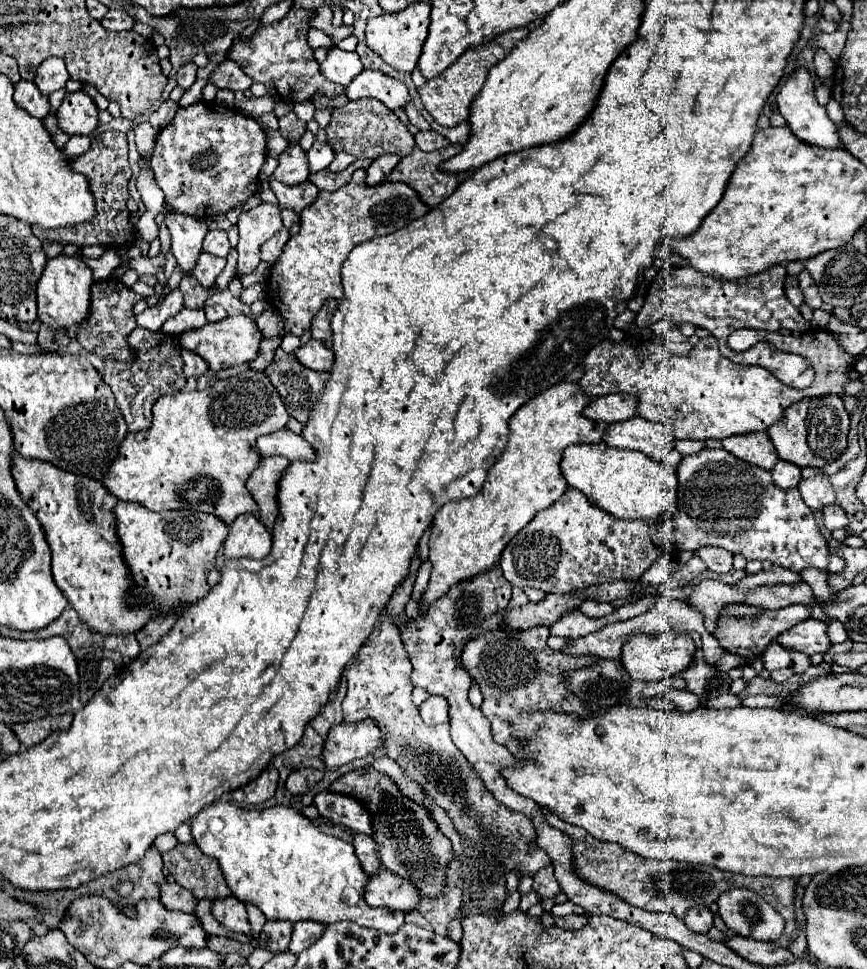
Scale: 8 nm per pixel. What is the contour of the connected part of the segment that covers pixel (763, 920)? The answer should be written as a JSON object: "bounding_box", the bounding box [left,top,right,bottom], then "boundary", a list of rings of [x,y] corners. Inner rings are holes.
{"bounding_box":[718,890,784,942],"boundary":[[[730,890],[722,894],[718,908],[726,926],[740,936],[772,942],[784,934],[784,918],[752,890]]]}

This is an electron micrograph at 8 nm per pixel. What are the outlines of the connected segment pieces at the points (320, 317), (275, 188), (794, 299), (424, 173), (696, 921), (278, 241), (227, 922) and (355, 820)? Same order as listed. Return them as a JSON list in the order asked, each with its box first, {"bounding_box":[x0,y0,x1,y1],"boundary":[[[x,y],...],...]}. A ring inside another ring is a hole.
[{"bounding_box":[312,298,336,348],"boundary":[[[330,298],[324,302],[324,306],[320,308],[320,312],[312,318],[312,338],[326,342],[328,348],[332,348],[332,328],[330,328],[330,318],[332,318],[332,310],[336,308],[336,300]]]},{"bounding_box":[268,176,320,212],"boundary":[[[270,176],[268,184],[270,184],[272,192],[276,194],[280,208],[292,208],[294,212],[302,212],[320,194],[320,190],[312,182],[308,182],[308,180],[298,184],[298,186],[286,186],[286,184],[278,182],[274,176]]]},{"bounding_box":[786,276,804,308],"boundary":[[[788,276],[786,278],[786,296],[788,296],[788,300],[798,308],[800,304],[804,304],[804,298],[802,298],[802,290],[800,290],[800,286],[798,286],[798,278],[794,278],[794,276]]]},{"bounding_box":[386,144,460,208],"boundary":[[[452,144],[438,152],[422,152],[414,148],[410,156],[398,162],[386,180],[412,186],[430,208],[436,208],[454,192],[456,184],[460,182],[460,172],[446,172],[440,168],[440,164],[456,156],[460,150],[460,144]]]},{"bounding_box":[684,906,714,934],"boundary":[[[694,906],[686,912],[684,922],[690,930],[698,934],[708,934],[708,930],[714,926],[714,914],[706,906]]]},{"bounding_box":[262,228,290,262],"boundary":[[[282,228],[280,232],[276,232],[276,234],[262,246],[262,260],[264,260],[264,262],[276,262],[278,256],[282,254],[284,244],[288,242],[288,238],[290,238],[288,228]]]},{"bounding_box":[212,896,250,934],"boundary":[[[230,896],[222,900],[214,900],[212,914],[224,928],[242,932],[242,934],[250,934],[250,924],[246,918],[246,904],[238,902],[238,898]]]},{"bounding_box":[314,790,374,836],"boundary":[[[326,790],[314,796],[314,804],[322,818],[328,818],[336,824],[344,824],[354,832],[374,836],[374,816],[370,816],[366,804],[358,802],[358,798]]]}]

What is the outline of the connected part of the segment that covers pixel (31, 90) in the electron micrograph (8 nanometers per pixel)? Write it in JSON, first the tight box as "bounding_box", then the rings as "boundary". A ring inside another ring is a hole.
{"bounding_box":[14,80,50,118],"boundary":[[[20,80],[16,84],[14,100],[16,100],[18,106],[22,106],[28,114],[32,114],[36,118],[44,118],[50,112],[50,100],[48,100],[48,96],[44,96],[38,90],[38,86],[34,86],[34,82]]]}

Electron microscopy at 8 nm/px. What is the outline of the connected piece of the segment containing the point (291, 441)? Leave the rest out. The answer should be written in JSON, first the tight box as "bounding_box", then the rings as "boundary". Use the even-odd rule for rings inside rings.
{"bounding_box":[256,428,316,462],"boundary":[[[288,428],[278,430],[274,434],[260,436],[256,442],[256,448],[262,456],[284,456],[290,462],[316,458],[316,452],[312,450],[312,446],[308,446],[308,442],[300,434],[294,434]]]}

